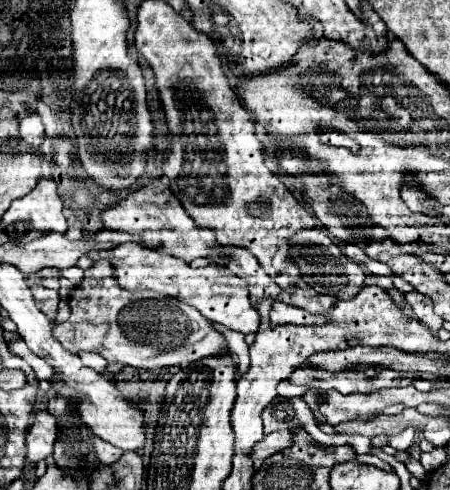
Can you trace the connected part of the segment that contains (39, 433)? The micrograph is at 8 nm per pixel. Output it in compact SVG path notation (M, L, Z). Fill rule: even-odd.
M47 411L35 415L33 425L27 431L27 454L31 463L47 459L53 453L53 443L57 437L57 421Z

